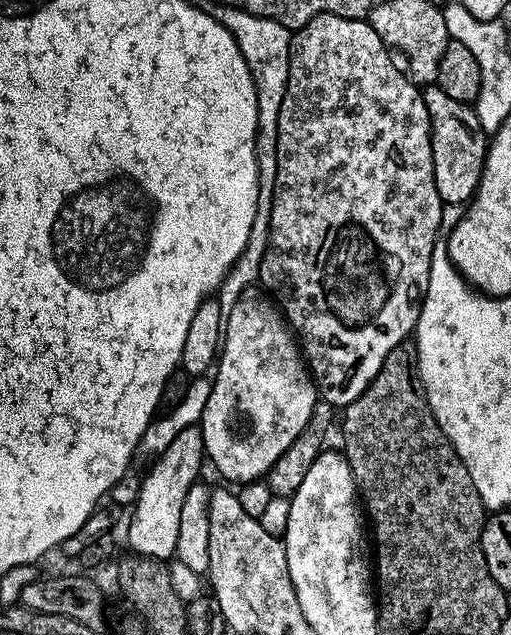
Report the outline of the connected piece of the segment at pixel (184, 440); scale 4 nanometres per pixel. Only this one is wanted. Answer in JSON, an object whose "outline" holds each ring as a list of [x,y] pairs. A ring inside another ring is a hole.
{"outline":[[[199,425],[182,428],[178,436],[170,441],[167,447],[152,463],[152,471],[140,482],[140,490],[136,493],[136,501],[131,507],[132,523],[128,526],[128,550],[139,554],[142,558],[159,558],[168,560],[175,555],[178,544],[178,520],[182,517],[182,500],[186,500],[186,492],[190,487],[197,485],[200,474],[200,465],[205,465],[204,437]]]}

